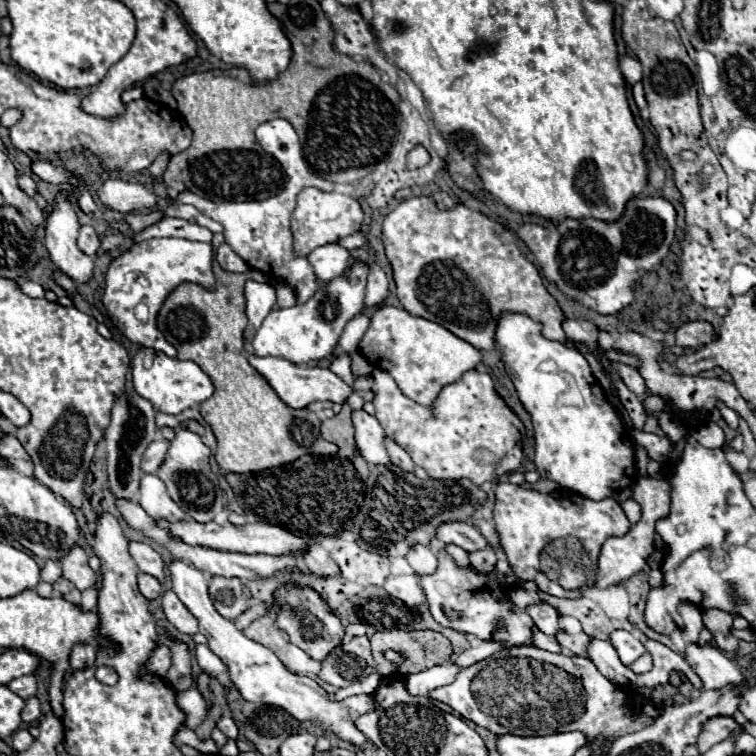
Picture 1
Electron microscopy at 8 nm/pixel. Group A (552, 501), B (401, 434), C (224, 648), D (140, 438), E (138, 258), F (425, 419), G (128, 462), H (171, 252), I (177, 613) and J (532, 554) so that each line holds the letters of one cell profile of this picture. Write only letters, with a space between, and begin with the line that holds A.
A J
B F
C
D G
E H
I

